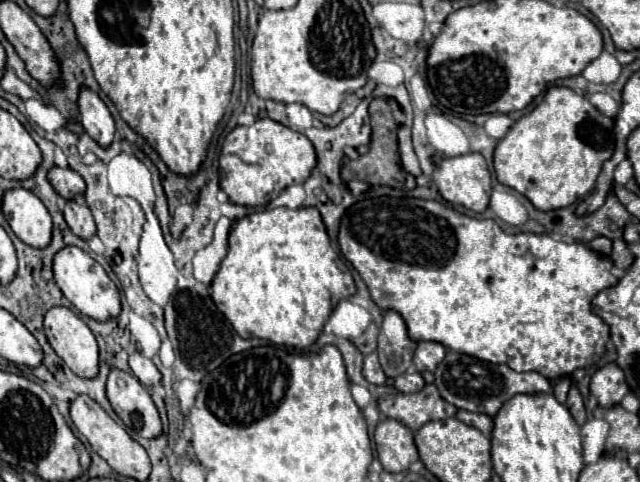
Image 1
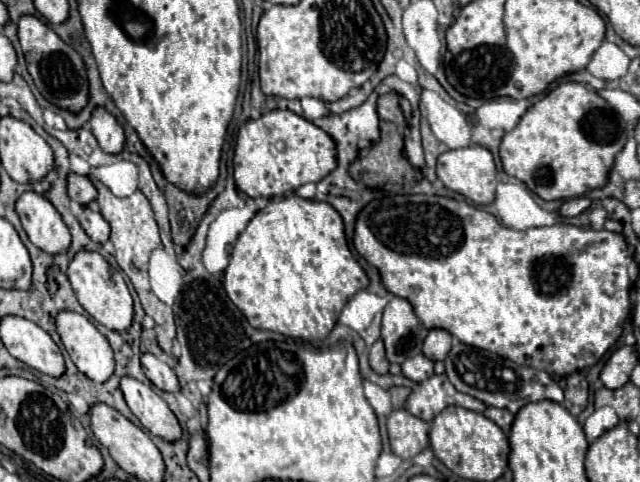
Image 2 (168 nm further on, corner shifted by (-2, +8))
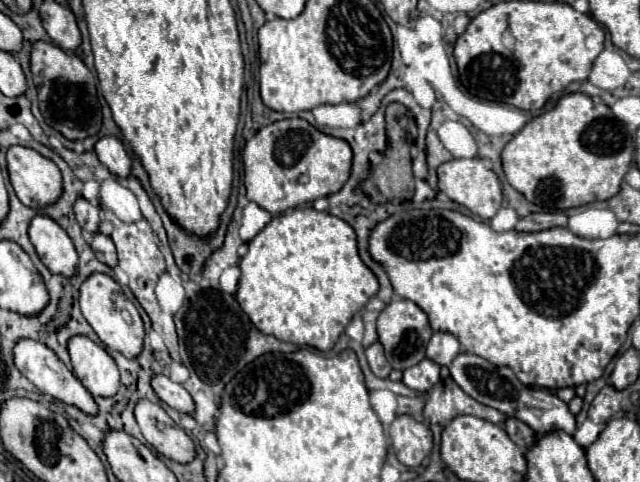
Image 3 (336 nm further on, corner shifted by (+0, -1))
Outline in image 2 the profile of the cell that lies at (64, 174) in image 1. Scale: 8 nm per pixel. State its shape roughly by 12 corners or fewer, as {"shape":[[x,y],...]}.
{"shape":[[85,176],[67,178],[69,198],[83,208],[97,198],[95,186]]}

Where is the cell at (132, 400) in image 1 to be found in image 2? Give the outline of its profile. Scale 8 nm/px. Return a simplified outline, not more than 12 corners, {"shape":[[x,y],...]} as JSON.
{"shape":[[123,378],[127,406],[143,428],[181,440],[179,420],[151,386]]}

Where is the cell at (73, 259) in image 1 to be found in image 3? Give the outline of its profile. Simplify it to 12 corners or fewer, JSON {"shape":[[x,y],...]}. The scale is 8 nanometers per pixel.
{"shape":[[105,273],[79,293],[81,313],[109,349],[141,353],[143,319]]}

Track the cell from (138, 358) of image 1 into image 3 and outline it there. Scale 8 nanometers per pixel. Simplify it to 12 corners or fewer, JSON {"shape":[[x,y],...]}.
{"shape":[[153,375],[153,391],[169,407],[193,413],[195,405],[183,385]]}

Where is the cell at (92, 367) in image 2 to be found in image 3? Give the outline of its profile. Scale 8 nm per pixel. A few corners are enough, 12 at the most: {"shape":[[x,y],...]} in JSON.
{"shape":[[85,335],[67,345],[73,373],[91,395],[119,389],[113,357]]}

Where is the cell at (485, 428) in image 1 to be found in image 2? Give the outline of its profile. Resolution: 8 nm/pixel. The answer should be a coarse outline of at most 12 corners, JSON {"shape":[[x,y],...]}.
{"shape":[[489,406],[483,412],[501,430],[509,432],[513,414],[509,410]]}

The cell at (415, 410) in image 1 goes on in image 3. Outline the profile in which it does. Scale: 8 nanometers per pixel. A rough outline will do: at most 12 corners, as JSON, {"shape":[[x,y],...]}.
{"shape":[[451,377],[427,391],[423,419],[447,425],[475,415],[503,425],[501,411],[471,399]]}

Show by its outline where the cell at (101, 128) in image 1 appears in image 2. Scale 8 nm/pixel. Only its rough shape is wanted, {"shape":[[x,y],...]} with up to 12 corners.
{"shape":[[95,108],[91,130],[103,152],[125,150],[123,128]]}

